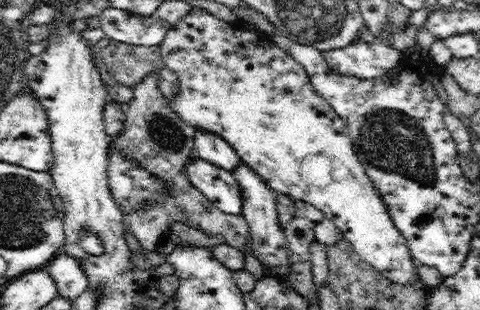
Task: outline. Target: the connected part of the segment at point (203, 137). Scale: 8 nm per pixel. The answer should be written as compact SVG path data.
M201 128L194 133L194 151L196 157L230 172L242 160L225 139Z

